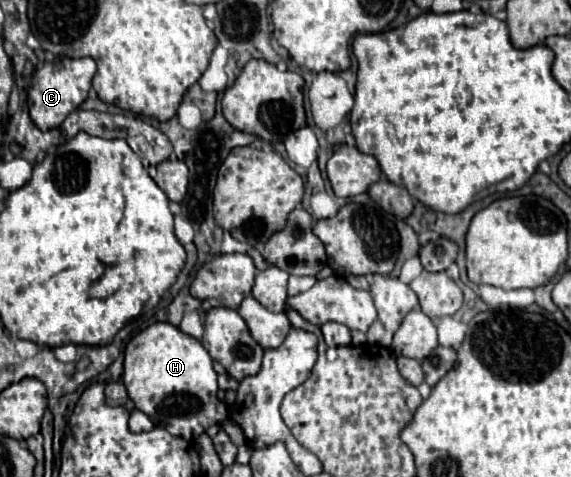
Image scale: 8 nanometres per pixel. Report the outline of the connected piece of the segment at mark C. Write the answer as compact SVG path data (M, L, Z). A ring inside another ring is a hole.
M56 58L54 62L46 62L42 68L38 68L28 88L28 108L34 124L40 130L58 128L64 122L64 118L88 98L94 74L96 62L92 58Z

